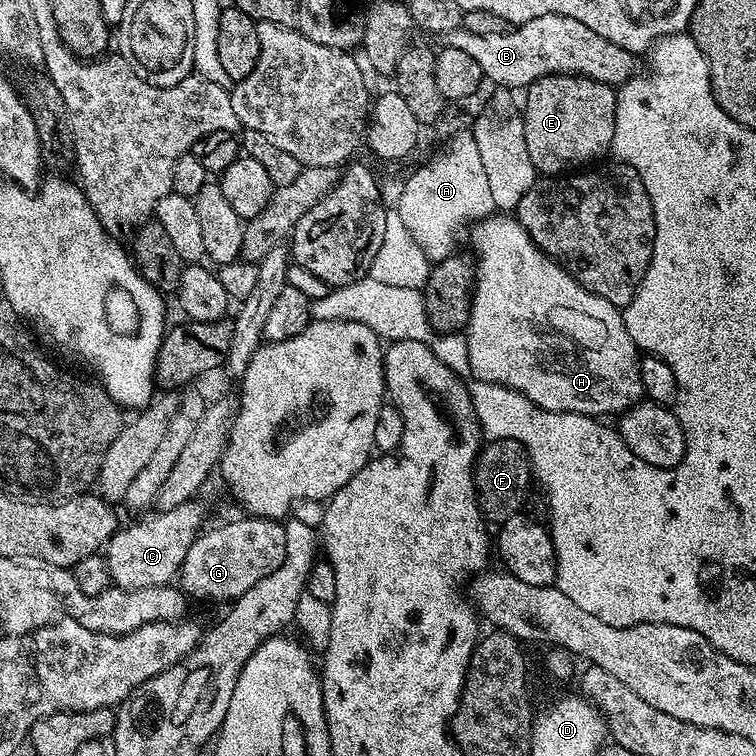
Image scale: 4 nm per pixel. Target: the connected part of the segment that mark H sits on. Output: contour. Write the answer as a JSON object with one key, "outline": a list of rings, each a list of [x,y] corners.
{"outline":[[[491,214],[483,217],[479,222],[473,223],[471,228],[473,248],[471,251],[474,253],[476,261],[476,286],[472,290],[472,313],[468,319],[466,339],[468,342],[468,361],[472,367],[473,377],[478,380],[501,384],[506,389],[511,389],[512,392],[521,392],[528,397],[529,404],[536,404],[551,412],[577,412],[583,416],[608,418],[604,416],[614,415],[613,417],[615,417],[617,414],[623,414],[628,409],[641,403],[644,396],[644,387],[640,377],[641,357],[636,356],[638,344],[637,341],[632,339],[632,333],[626,330],[621,309],[616,308],[610,302],[606,302],[606,298],[602,298],[582,287],[574,279],[572,273],[564,267],[563,263],[545,256],[543,250],[532,241],[530,234],[520,225],[520,221],[516,219],[515,215]]]}

